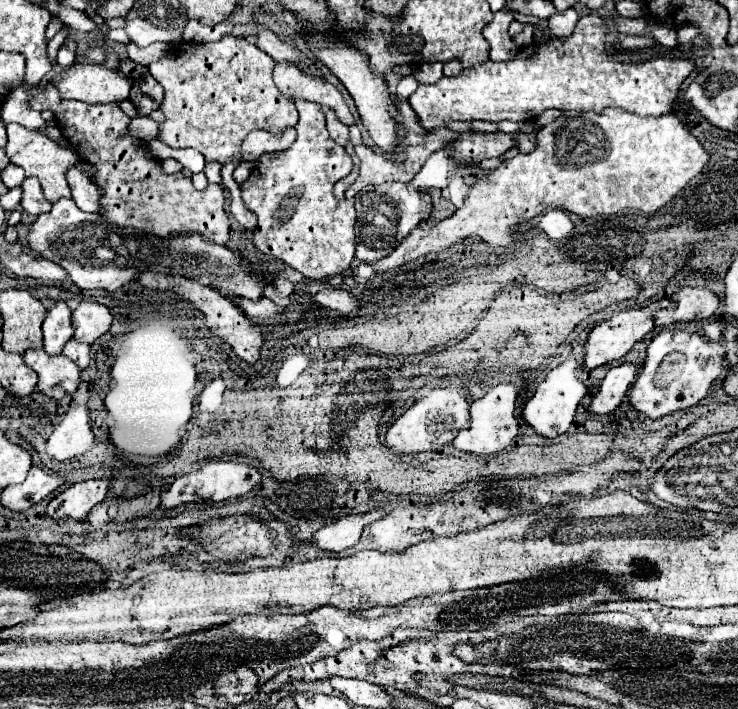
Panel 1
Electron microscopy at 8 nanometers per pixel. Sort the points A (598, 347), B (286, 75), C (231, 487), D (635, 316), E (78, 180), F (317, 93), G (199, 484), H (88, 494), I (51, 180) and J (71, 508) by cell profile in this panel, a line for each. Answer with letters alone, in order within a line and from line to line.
A D
B F
C G
E
H J
I

